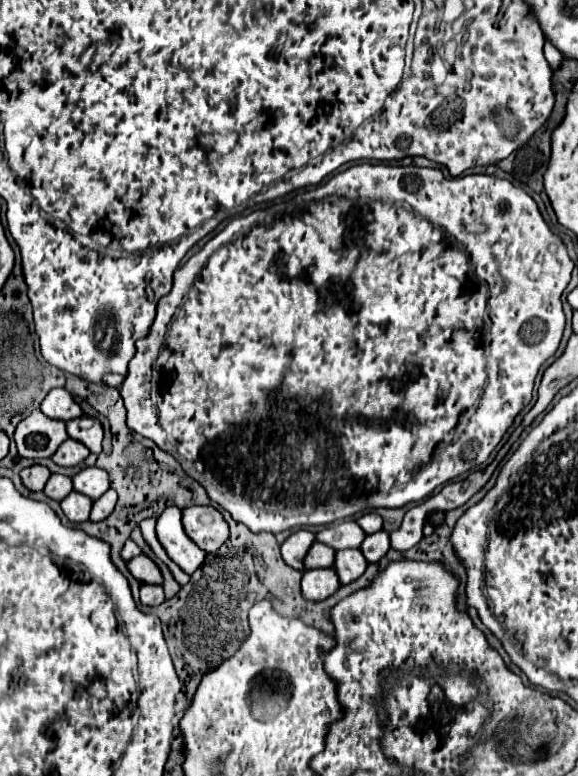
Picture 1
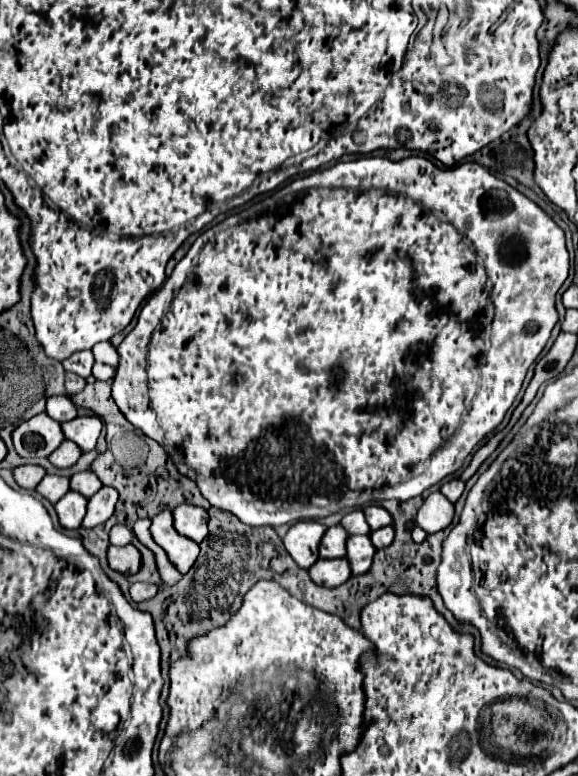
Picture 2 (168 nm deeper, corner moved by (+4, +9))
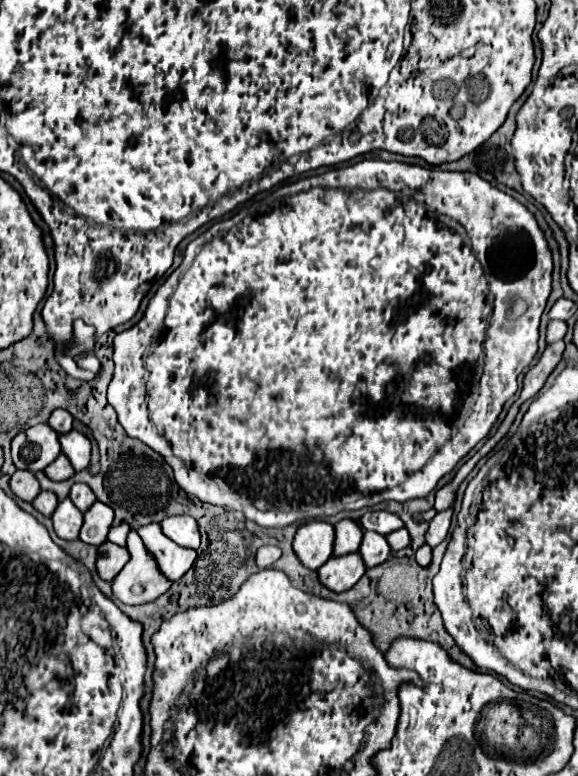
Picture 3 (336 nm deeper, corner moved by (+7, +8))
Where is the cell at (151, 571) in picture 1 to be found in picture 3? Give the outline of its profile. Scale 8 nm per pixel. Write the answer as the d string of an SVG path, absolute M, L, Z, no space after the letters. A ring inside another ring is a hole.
M110 541L102 543L98 547L98 559L96 559L96 571L100 575L100 579L104 581L112 581L120 571L122 567L126 565L126 559L128 559L128 549L126 547L120 547L120 545L114 545Z

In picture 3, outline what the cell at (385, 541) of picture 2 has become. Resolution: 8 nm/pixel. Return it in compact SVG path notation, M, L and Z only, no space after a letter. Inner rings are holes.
M402 527L400 531L394 531L392 535L386 535L392 551L400 551L400 549L406 549L410 545L410 533L406 527Z

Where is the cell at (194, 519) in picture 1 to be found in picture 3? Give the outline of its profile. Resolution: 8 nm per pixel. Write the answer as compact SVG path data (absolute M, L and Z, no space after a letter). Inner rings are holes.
M176 515L176 517L166 517L162 523L162 533L178 543L180 547L186 549L198 549L200 547L200 533L196 527L196 521L190 515Z

